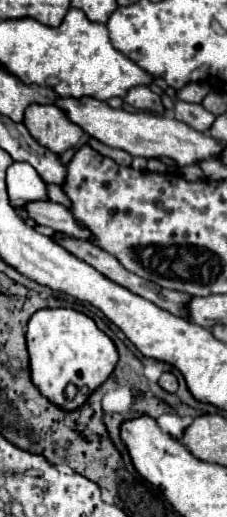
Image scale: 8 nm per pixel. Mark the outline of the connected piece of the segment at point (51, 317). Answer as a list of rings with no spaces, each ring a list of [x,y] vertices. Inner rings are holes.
[[[40,309],[28,321],[26,345],[30,355],[30,377],[38,391],[60,409],[78,409],[86,397],[94,393],[114,371],[118,353],[114,343],[96,327],[96,323],[74,309]],[[68,383],[78,387],[78,395],[70,401],[64,395]]]

